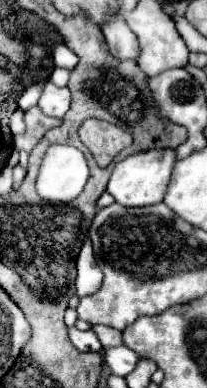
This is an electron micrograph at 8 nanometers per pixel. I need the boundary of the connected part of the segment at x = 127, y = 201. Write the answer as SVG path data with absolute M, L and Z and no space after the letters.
M149 149L143 153L133 153L119 161L113 169L107 191L115 197L117 203L125 207L147 207L163 201L163 193L167 189L167 181L171 177L171 169L175 165L173 149Z

